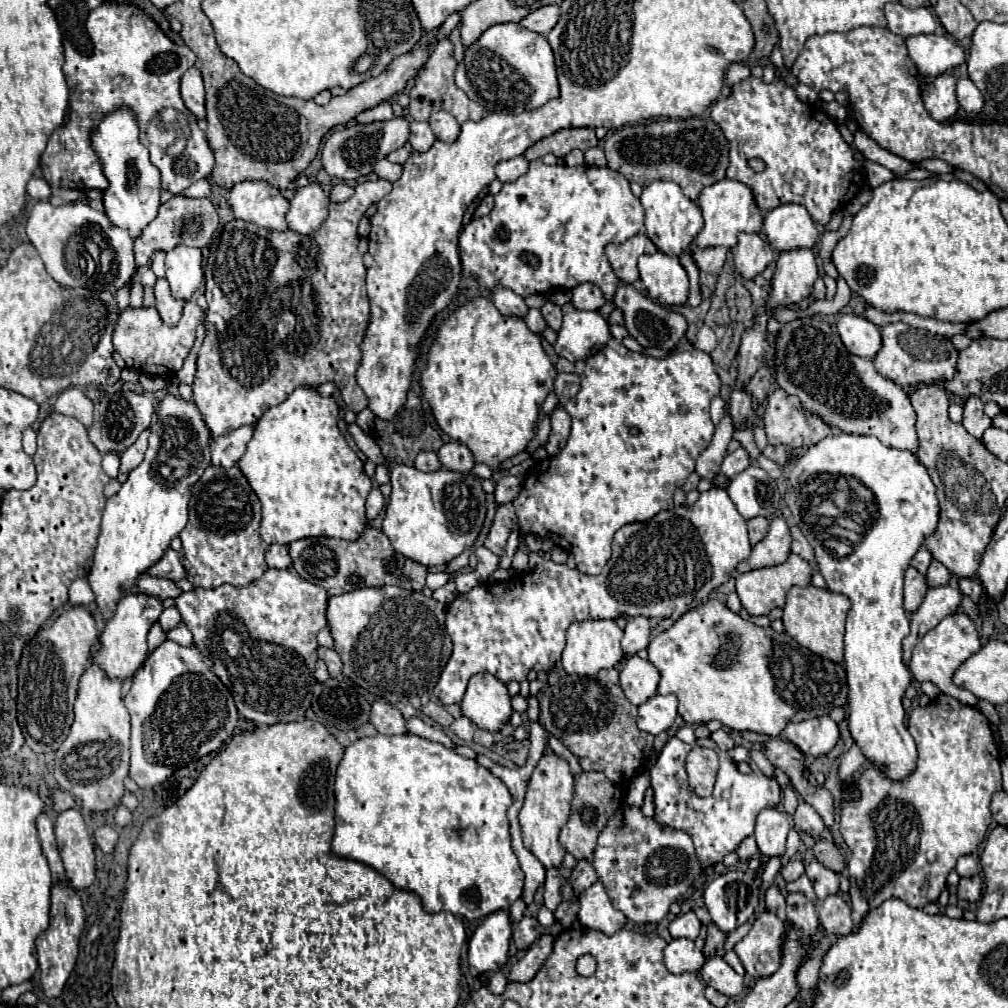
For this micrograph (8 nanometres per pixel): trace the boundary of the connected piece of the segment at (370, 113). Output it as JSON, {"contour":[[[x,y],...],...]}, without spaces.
{"contour":[[[382,102],[382,104],[378,104],[378,106],[370,108],[370,110],[360,112],[354,120],[356,120],[358,124],[370,124],[370,122],[384,122],[384,120],[390,120],[392,116],[394,116],[394,114],[392,114],[390,102]]]}

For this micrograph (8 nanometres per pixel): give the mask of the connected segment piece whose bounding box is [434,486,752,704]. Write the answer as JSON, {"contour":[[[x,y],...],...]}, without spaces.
{"contour":[[[710,488],[700,494],[700,500],[688,508],[688,522],[692,530],[684,530],[684,506],[674,506],[672,510],[662,510],[646,522],[624,524],[614,534],[612,558],[598,576],[582,574],[566,564],[556,564],[544,560],[538,552],[528,552],[528,572],[518,574],[516,580],[504,584],[480,584],[466,594],[458,594],[454,602],[446,606],[444,626],[454,642],[452,656],[442,670],[442,676],[434,688],[434,696],[442,704],[458,704],[466,692],[468,680],[478,672],[490,672],[502,682],[522,682],[528,672],[548,672],[564,650],[566,630],[574,620],[600,620],[610,618],[674,618],[678,620],[690,608],[702,604],[708,594],[728,582],[736,564],[750,556],[750,542],[746,520],[738,514],[734,502],[724,488]]]}

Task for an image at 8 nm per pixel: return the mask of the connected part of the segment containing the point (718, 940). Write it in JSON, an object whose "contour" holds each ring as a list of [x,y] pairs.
{"contour":[[[710,924],[708,926],[708,938],[706,938],[706,944],[704,944],[704,950],[702,950],[704,956],[712,958],[718,950],[722,950],[724,942],[726,942],[726,934],[720,932],[714,924]]]}

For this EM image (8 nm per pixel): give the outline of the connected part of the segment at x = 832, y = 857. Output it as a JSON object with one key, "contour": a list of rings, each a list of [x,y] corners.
{"contour":[[[818,840],[814,846],[814,856],[818,858],[818,862],[822,862],[826,868],[834,870],[834,872],[842,872],[844,870],[844,856],[840,854],[840,850],[834,846],[834,842],[828,840]]]}

